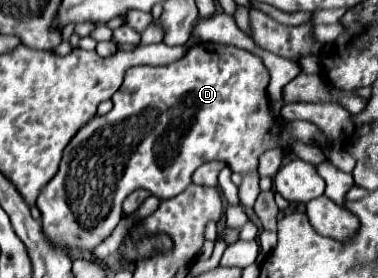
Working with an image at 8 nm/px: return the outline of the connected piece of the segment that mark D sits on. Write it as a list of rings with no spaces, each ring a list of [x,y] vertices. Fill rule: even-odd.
[[[197,43],[193,47],[187,49],[187,53],[177,61],[177,63],[169,63],[165,67],[149,67],[149,65],[139,65],[139,67],[131,67],[127,73],[125,73],[125,79],[123,79],[123,85],[115,91],[113,95],[113,109],[103,115],[103,117],[93,117],[73,139],[71,143],[65,147],[63,151],[63,159],[61,159],[61,165],[59,165],[59,173],[45,185],[45,189],[41,191],[41,197],[37,199],[37,207],[41,211],[41,223],[43,223],[43,233],[45,237],[59,245],[59,247],[83,247],[83,249],[93,249],[97,247],[121,221],[121,203],[123,199],[133,191],[133,189],[149,189],[155,197],[161,197],[161,199],[169,199],[169,197],[175,197],[179,195],[189,183],[191,183],[191,175],[193,171],[207,163],[207,161],[221,161],[225,163],[233,173],[241,173],[243,175],[243,183],[241,183],[241,191],[239,191],[239,199],[245,207],[253,207],[257,195],[259,195],[259,173],[257,173],[257,163],[259,163],[259,157],[267,151],[267,149],[277,149],[281,145],[291,145],[293,141],[301,141],[305,145],[315,145],[319,147],[327,161],[331,161],[337,169],[345,171],[345,173],[351,173],[353,167],[355,167],[355,159],[345,153],[339,145],[333,145],[333,143],[325,143],[325,139],[321,139],[321,133],[317,131],[317,127],[313,127],[313,123],[287,123],[283,125],[277,117],[271,115],[271,101],[267,97],[267,83],[269,83],[269,71],[267,67],[263,65],[261,57],[253,55],[251,51],[245,51],[245,49],[239,49],[239,47],[233,47],[233,45],[223,45],[223,43]]]

